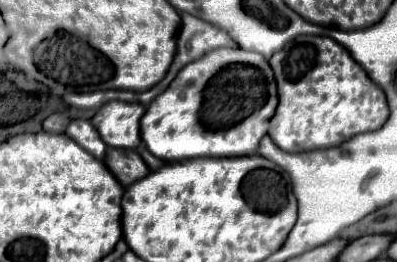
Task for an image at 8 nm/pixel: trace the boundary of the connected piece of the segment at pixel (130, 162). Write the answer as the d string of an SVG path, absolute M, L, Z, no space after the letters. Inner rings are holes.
M109 147L107 153L105 153L105 165L117 177L117 181L123 187L135 183L135 179L141 179L149 171L145 161L133 149L131 151L121 151L121 149Z

